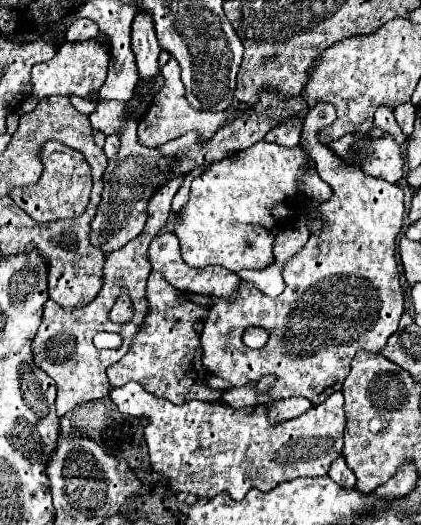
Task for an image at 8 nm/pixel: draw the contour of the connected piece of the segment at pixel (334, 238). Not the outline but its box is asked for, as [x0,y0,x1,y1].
[202,101,404,405]

